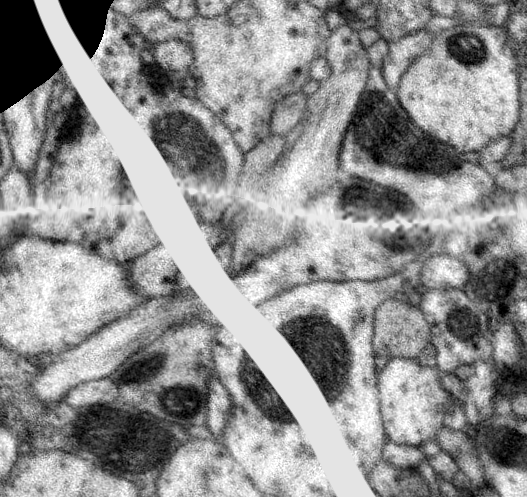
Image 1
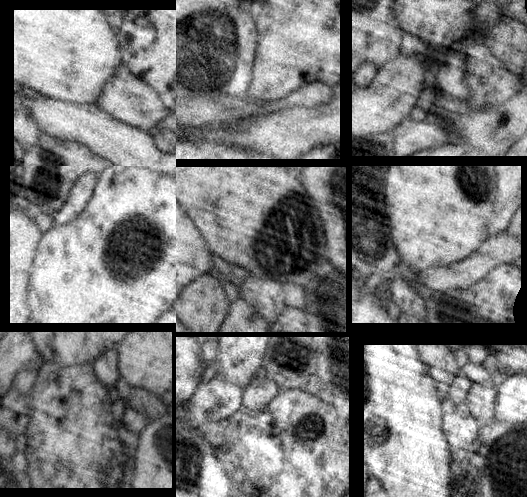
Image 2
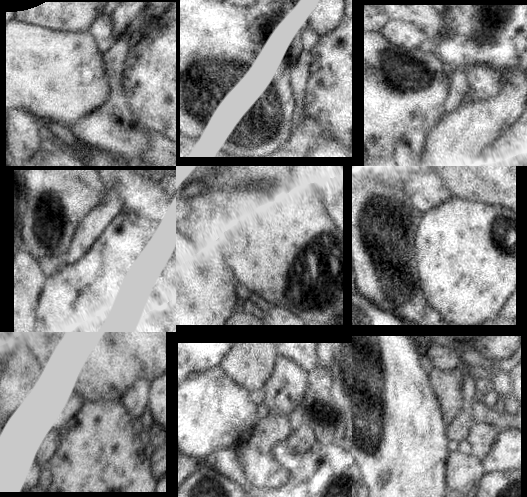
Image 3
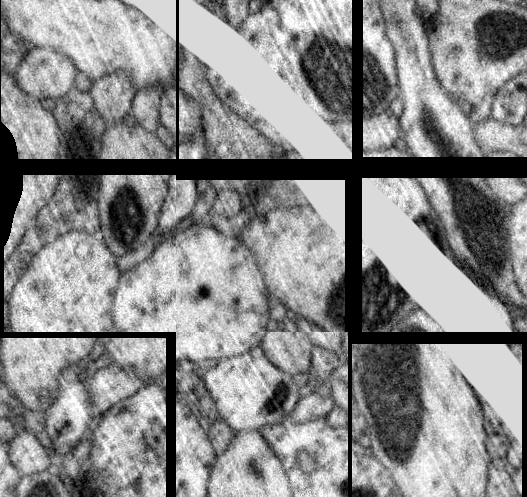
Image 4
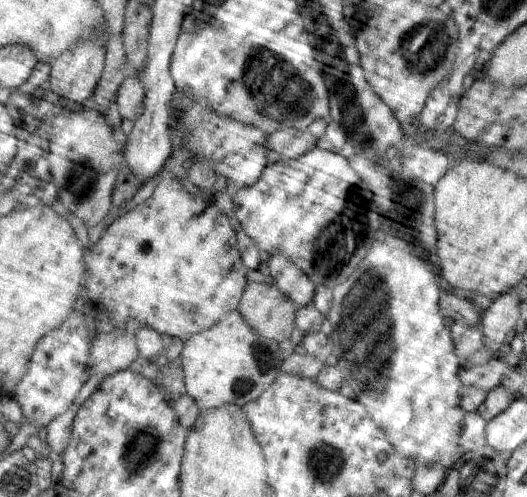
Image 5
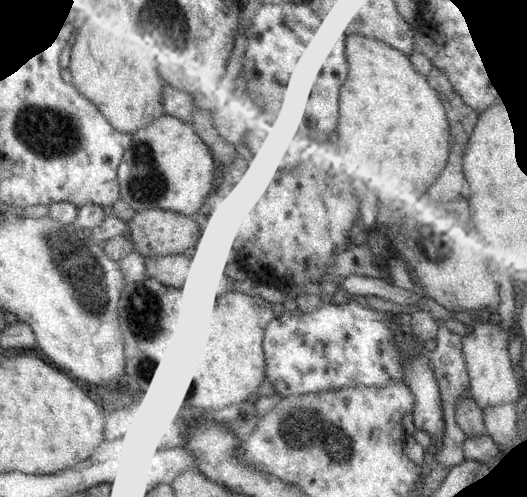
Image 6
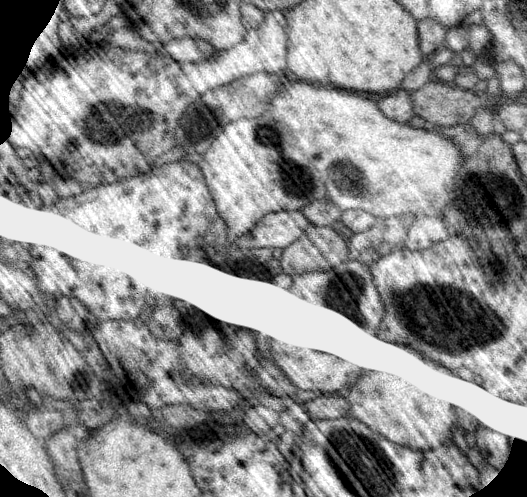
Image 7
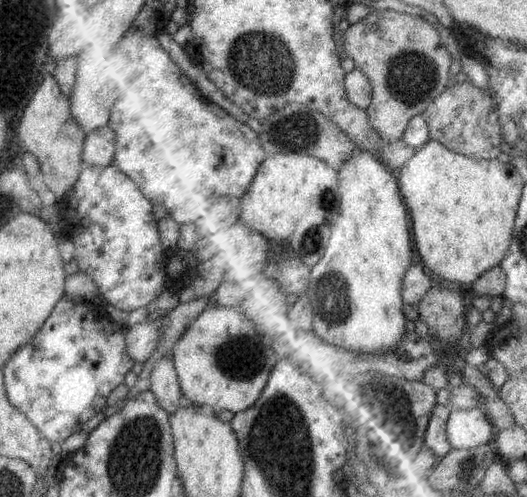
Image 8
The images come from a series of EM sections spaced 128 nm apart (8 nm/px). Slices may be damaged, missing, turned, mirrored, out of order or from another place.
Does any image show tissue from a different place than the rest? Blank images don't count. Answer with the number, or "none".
none

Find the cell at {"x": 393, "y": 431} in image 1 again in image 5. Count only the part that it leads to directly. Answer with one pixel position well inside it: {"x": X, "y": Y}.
{"x": 230, "y": 365}

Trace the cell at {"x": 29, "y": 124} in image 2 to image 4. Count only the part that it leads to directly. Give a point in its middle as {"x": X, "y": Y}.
{"x": 113, "y": 97}

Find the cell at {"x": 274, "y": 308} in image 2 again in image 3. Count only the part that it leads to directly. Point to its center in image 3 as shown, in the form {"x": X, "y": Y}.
{"x": 298, "y": 347}

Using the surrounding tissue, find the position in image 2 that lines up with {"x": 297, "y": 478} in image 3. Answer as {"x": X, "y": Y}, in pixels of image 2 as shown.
{"x": 259, "y": 419}

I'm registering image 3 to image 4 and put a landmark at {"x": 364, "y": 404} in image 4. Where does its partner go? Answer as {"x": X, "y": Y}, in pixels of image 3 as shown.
{"x": 334, "y": 397}

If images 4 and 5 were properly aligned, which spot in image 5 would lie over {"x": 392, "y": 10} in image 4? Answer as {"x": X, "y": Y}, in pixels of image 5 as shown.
{"x": 315, "y": 17}

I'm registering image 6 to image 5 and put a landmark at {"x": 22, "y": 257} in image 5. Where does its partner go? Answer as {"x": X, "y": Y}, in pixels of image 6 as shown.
{"x": 402, "y": 134}

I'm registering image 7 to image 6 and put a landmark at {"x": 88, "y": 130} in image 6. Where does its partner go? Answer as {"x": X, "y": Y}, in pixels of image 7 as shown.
{"x": 428, "y": 330}

